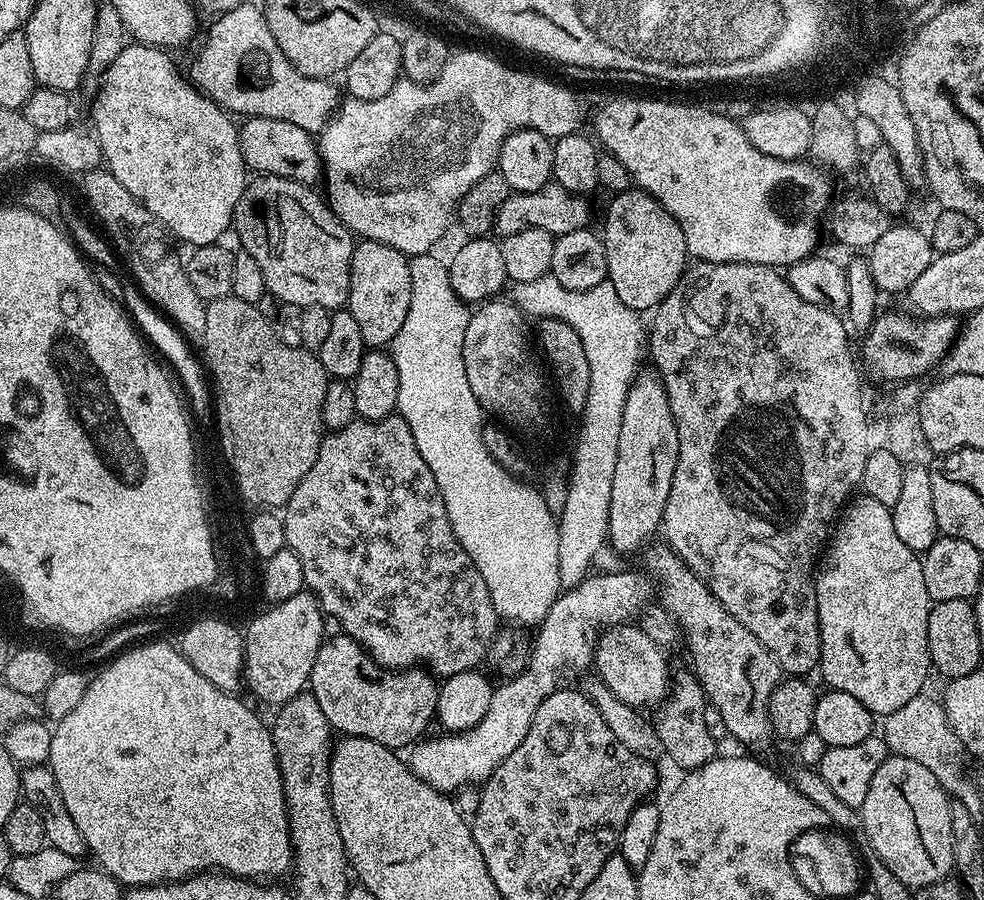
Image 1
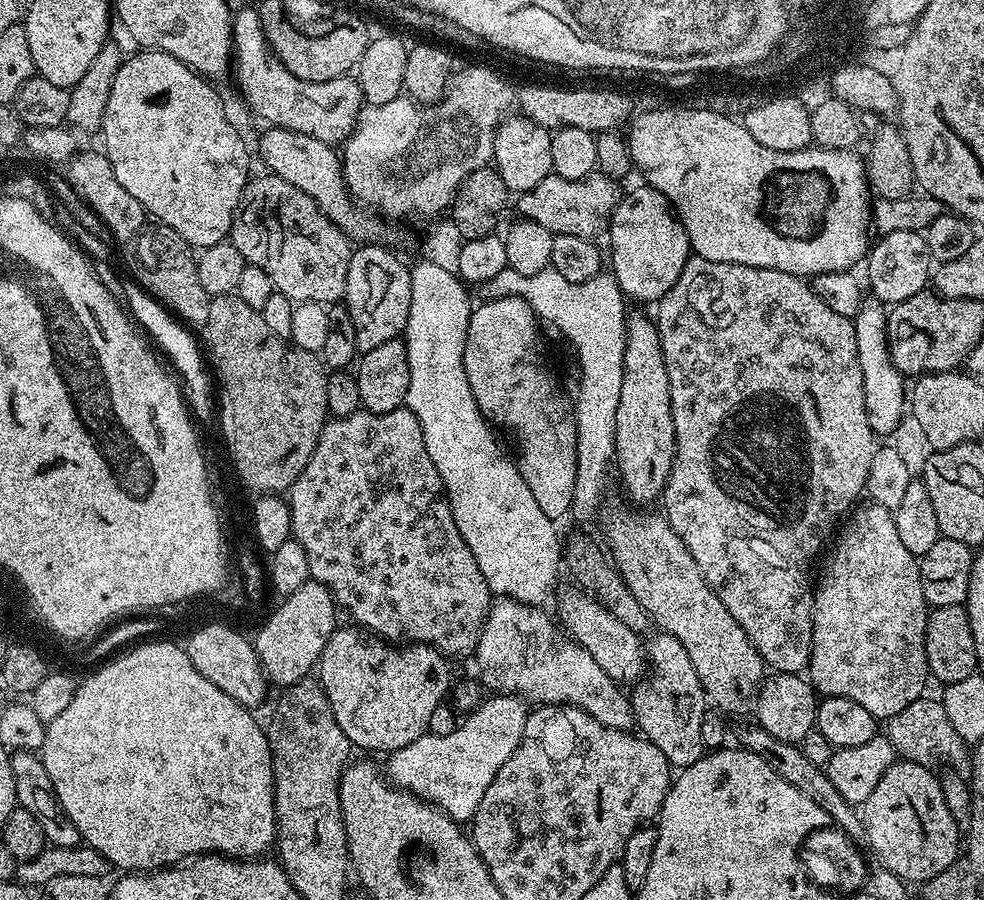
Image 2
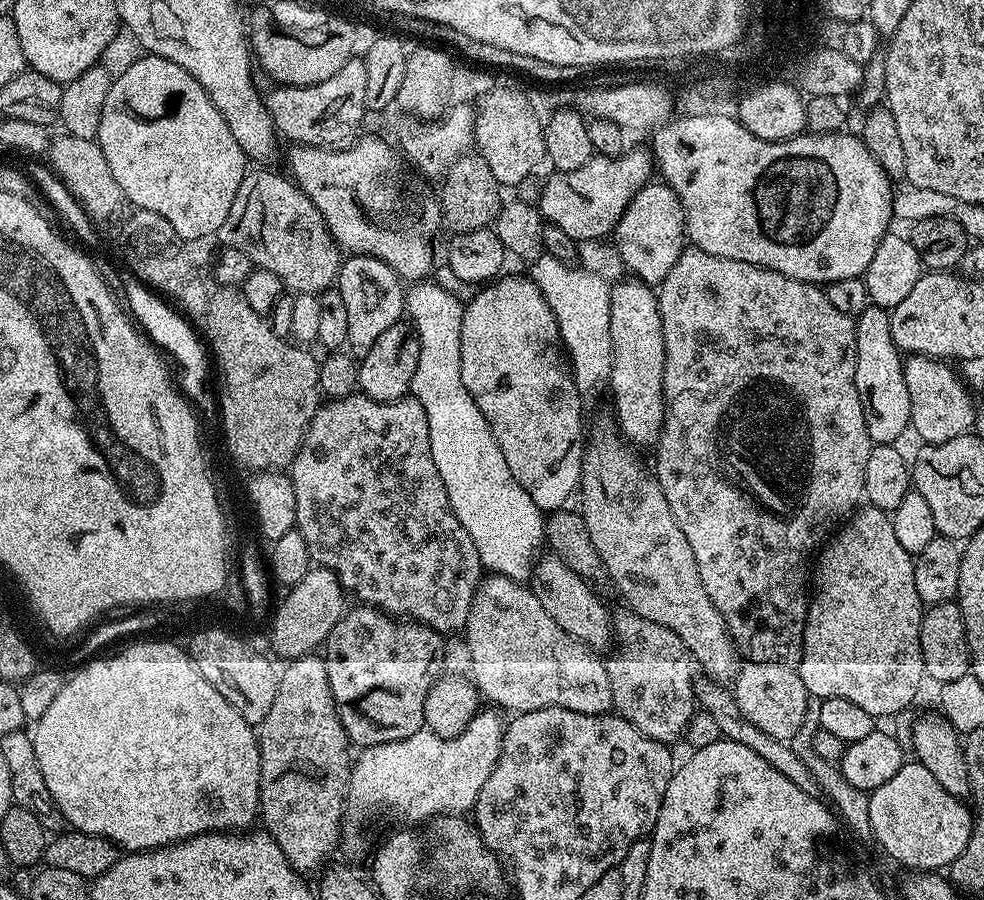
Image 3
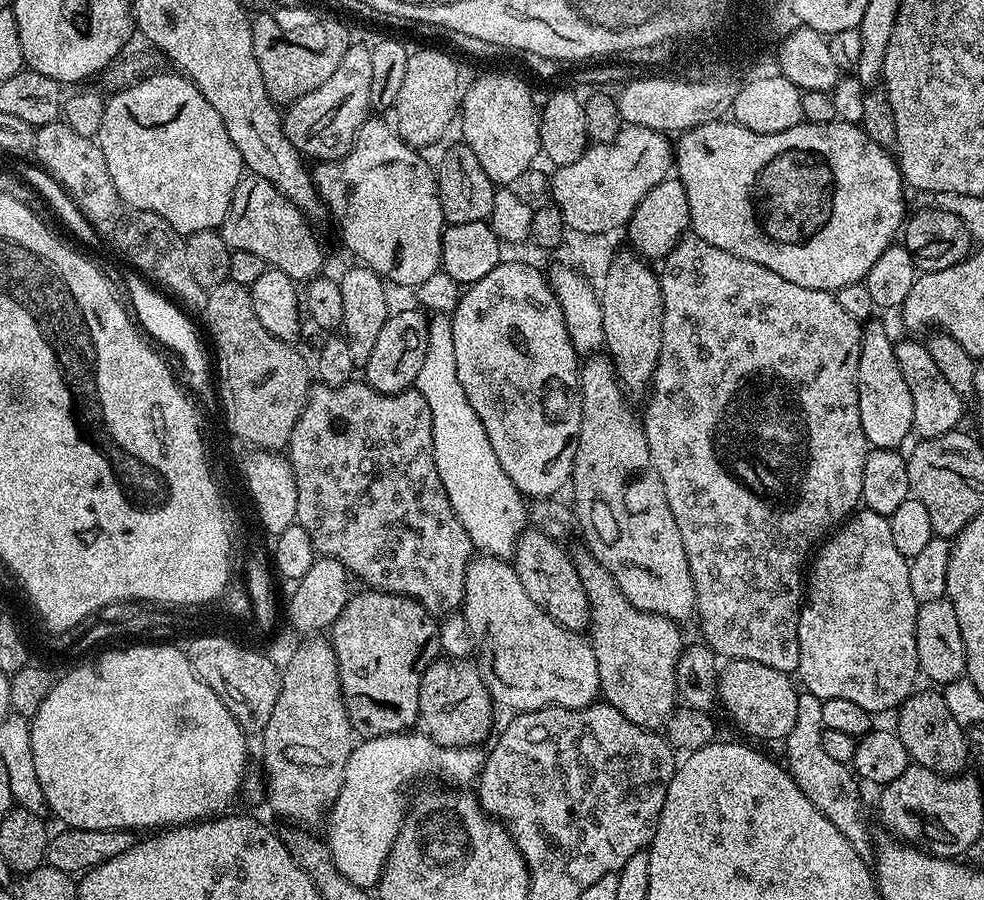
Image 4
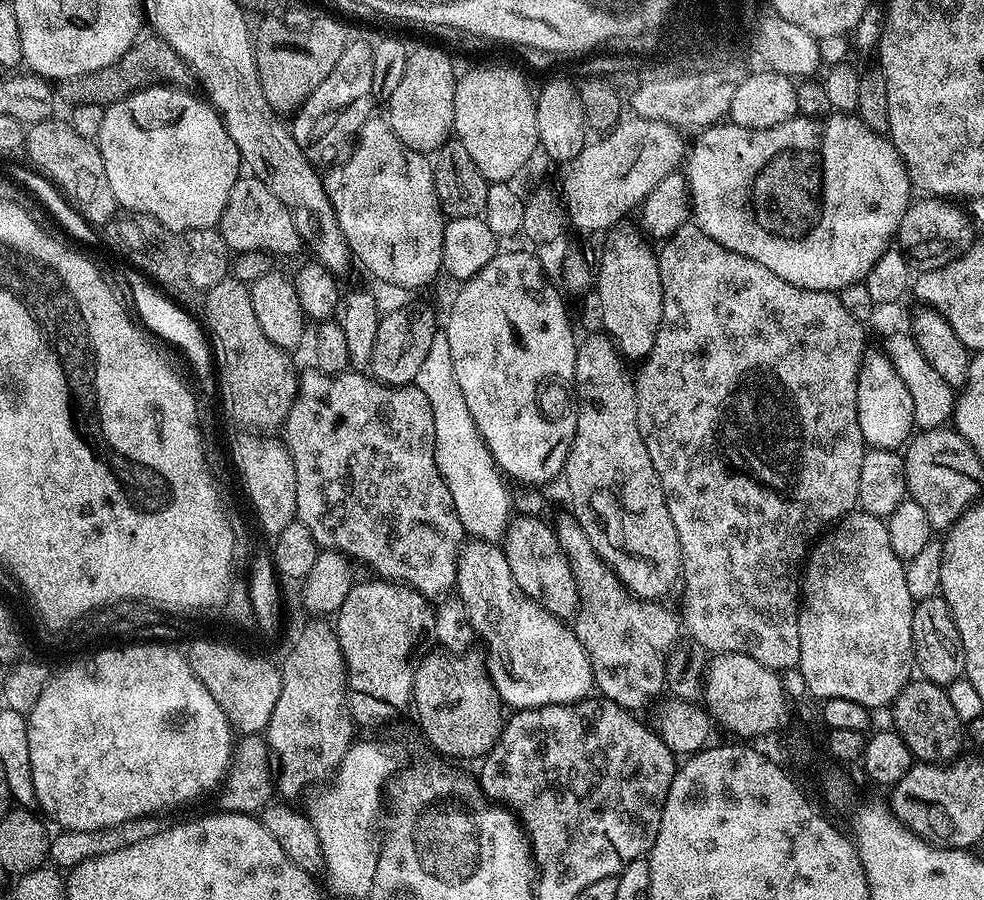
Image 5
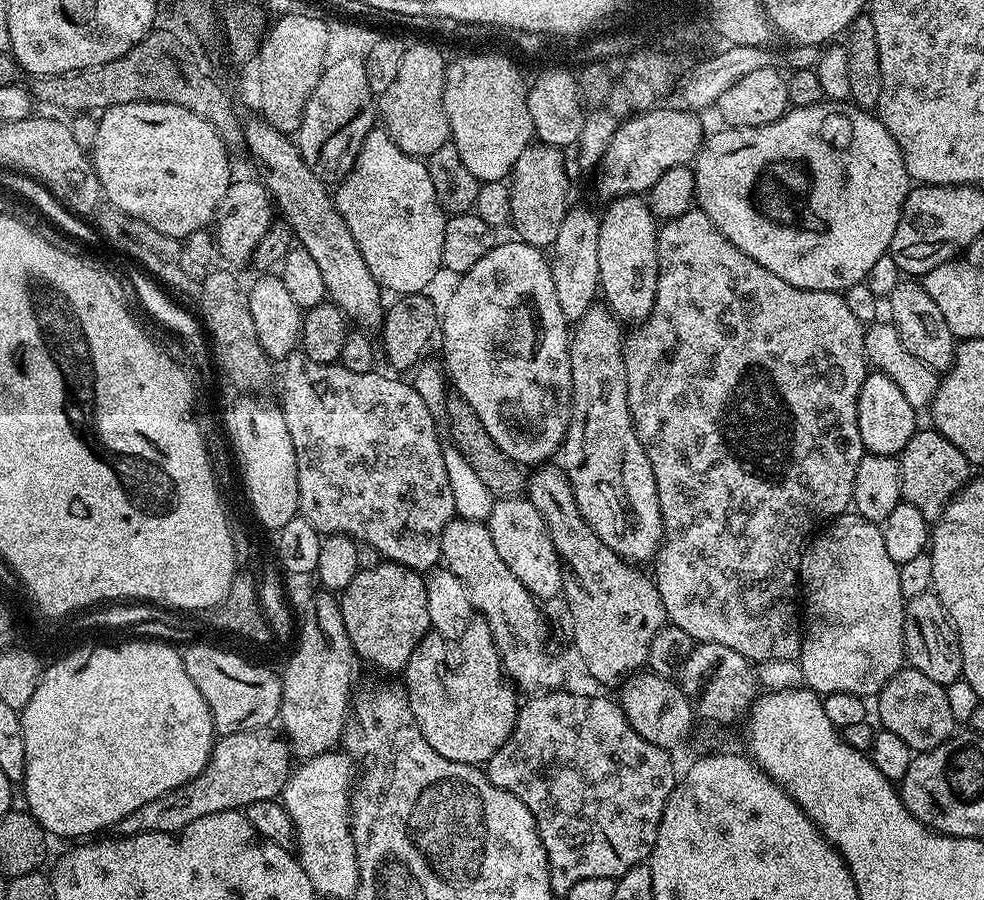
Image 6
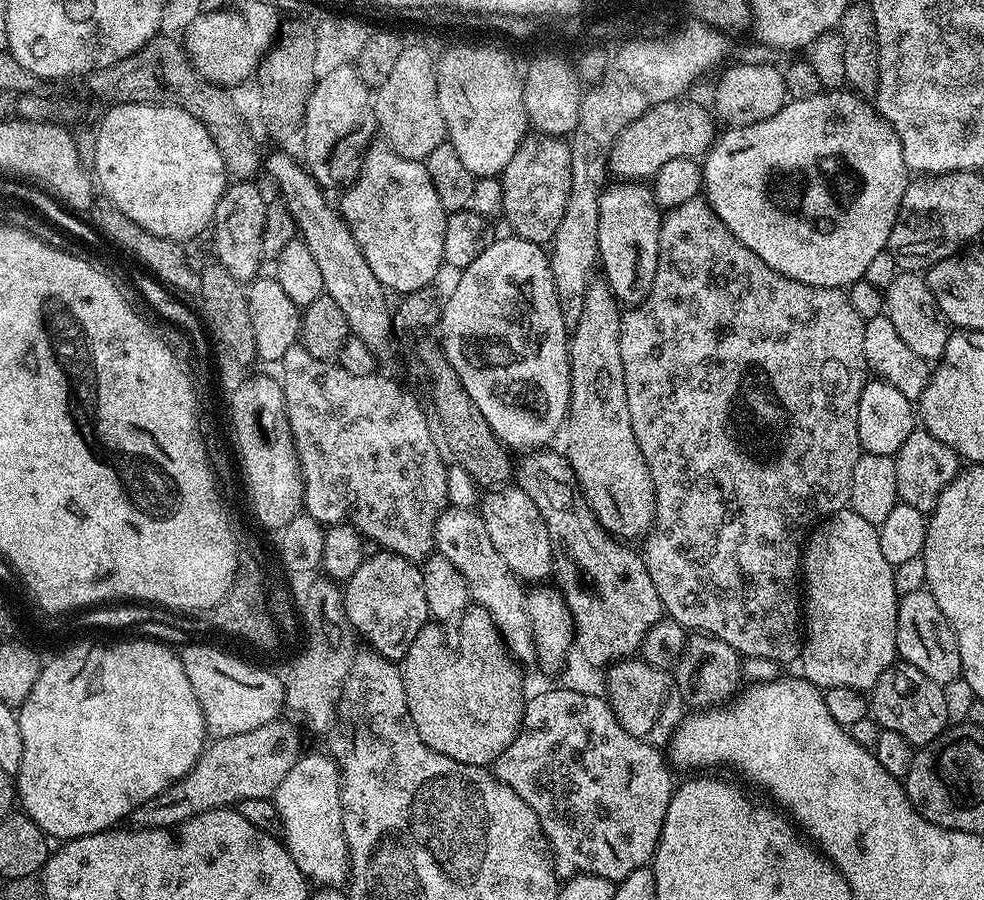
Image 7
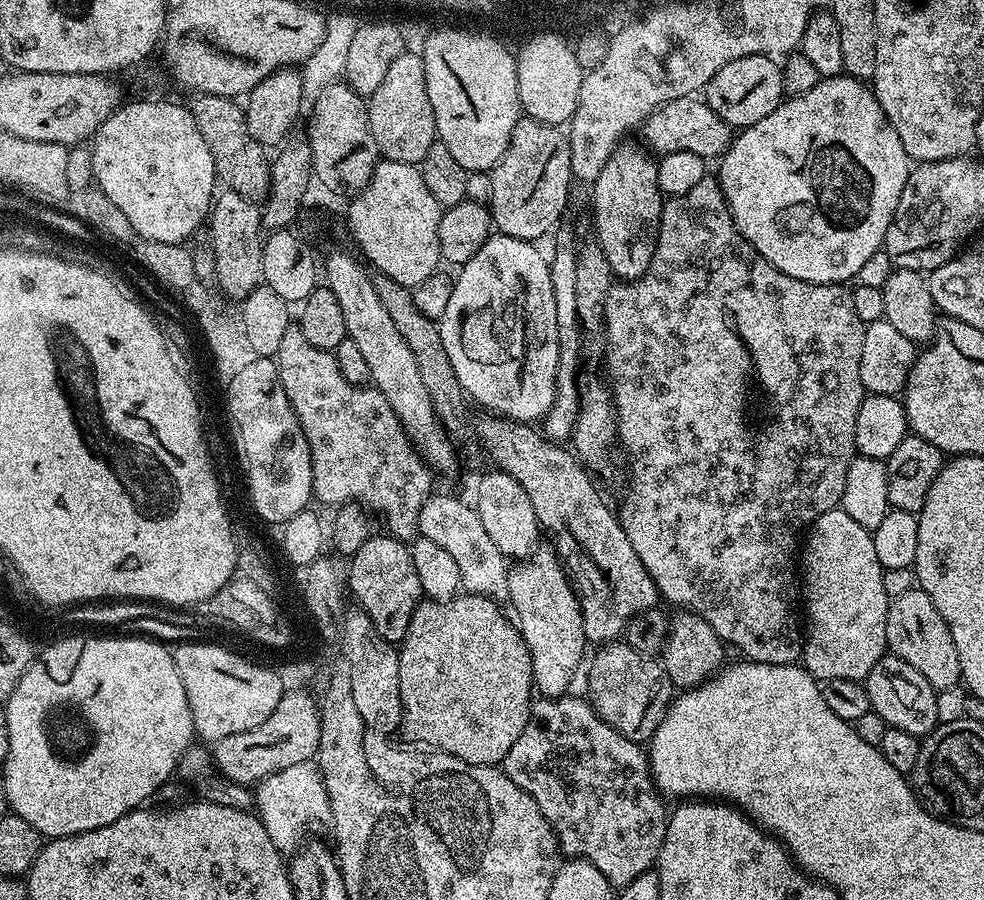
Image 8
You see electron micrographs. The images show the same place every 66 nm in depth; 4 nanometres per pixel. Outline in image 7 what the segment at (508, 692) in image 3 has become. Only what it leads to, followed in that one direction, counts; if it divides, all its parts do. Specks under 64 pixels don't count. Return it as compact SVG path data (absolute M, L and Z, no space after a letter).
M471 507L445 508L436 519L434 538L436 539L435 551L448 558L461 572L468 587L469 597L479 607L485 608L490 618L494 618L509 652L516 657L517 661L531 661L534 649L528 621L525 585L513 574L510 566L502 562L502 554L494 550L494 542L490 542L490 534L486 534L486 526L482 522L479 511Z

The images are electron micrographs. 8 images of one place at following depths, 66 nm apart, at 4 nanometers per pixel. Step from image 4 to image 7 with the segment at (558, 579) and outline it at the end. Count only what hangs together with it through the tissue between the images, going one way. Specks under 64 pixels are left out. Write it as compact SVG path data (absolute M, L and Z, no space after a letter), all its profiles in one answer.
M515 486L493 488L483 495L484 501L479 501L478 511L486 526L486 534L490 534L490 542L494 542L494 550L502 554L502 562L506 562L506 566L510 566L510 570L521 581L547 581L544 579L547 576L549 579L554 572L554 553L548 527L542 514L538 514L538 506L534 506L526 493Z

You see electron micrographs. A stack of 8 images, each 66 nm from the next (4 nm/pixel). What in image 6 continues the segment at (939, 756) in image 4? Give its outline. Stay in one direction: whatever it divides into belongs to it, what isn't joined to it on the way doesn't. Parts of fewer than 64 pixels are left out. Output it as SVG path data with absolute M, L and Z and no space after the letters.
M905 666L900 671L895 672L888 680L888 685L875 697L874 712L880 715L883 731L890 734L898 734L898 738L902 738L902 742L906 742L906 746L910 746L913 753L929 752L938 747L942 742L946 742L954 735L958 728L958 722L954 718L954 714L950 711L950 702L946 699L946 687L943 684L934 682L930 678L926 678L926 674L922 674L914 667Z

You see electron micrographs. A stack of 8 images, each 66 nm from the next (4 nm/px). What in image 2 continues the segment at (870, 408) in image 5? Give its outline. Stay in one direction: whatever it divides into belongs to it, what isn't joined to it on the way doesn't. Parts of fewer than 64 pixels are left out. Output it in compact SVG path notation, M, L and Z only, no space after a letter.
M865 298L858 314L852 320L854 338L858 342L858 366L862 370L862 394L866 418L877 437L884 438L906 416L906 377L894 366L888 353L888 314L885 303L875 298Z

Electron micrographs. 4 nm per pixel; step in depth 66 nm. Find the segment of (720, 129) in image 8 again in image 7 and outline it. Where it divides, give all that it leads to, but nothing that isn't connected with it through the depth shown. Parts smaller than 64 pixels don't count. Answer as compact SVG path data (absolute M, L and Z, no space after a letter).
M677 98L653 104L650 110L643 112L638 119L630 122L630 126L626 126L626 130L622 130L608 156L613 177L624 182L640 182L655 176L661 166L674 158L700 158L707 153L718 136L717 121L709 109L708 113L702 105L688 99Z

